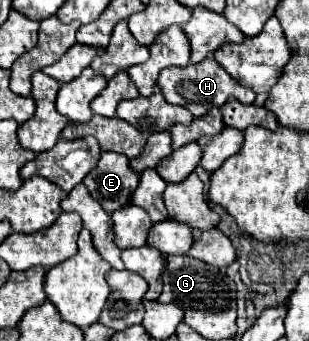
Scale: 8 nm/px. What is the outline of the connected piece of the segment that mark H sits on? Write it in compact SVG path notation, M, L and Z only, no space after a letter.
M205 59L201 63L191 63L187 67L167 67L159 73L157 85L169 103L189 109L195 117L205 115L213 107L221 107L229 97L237 97L241 103L247 105L255 101L253 89L237 85L237 81L233 81L233 77L229 77L229 73L225 73L225 69L221 69L221 65L217 65L215 59Z

